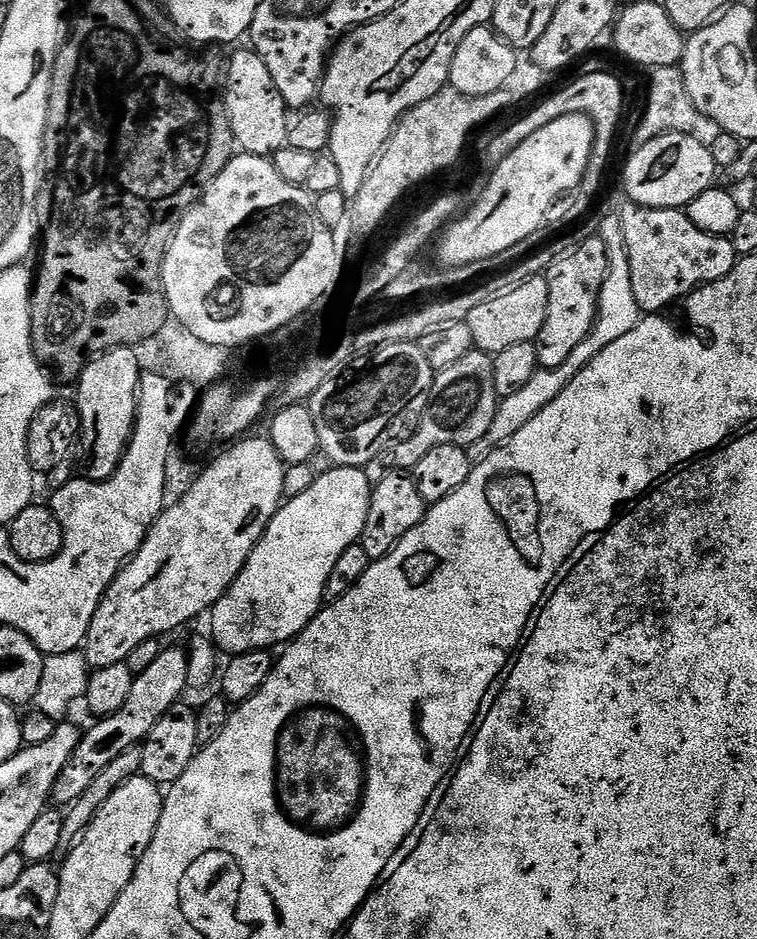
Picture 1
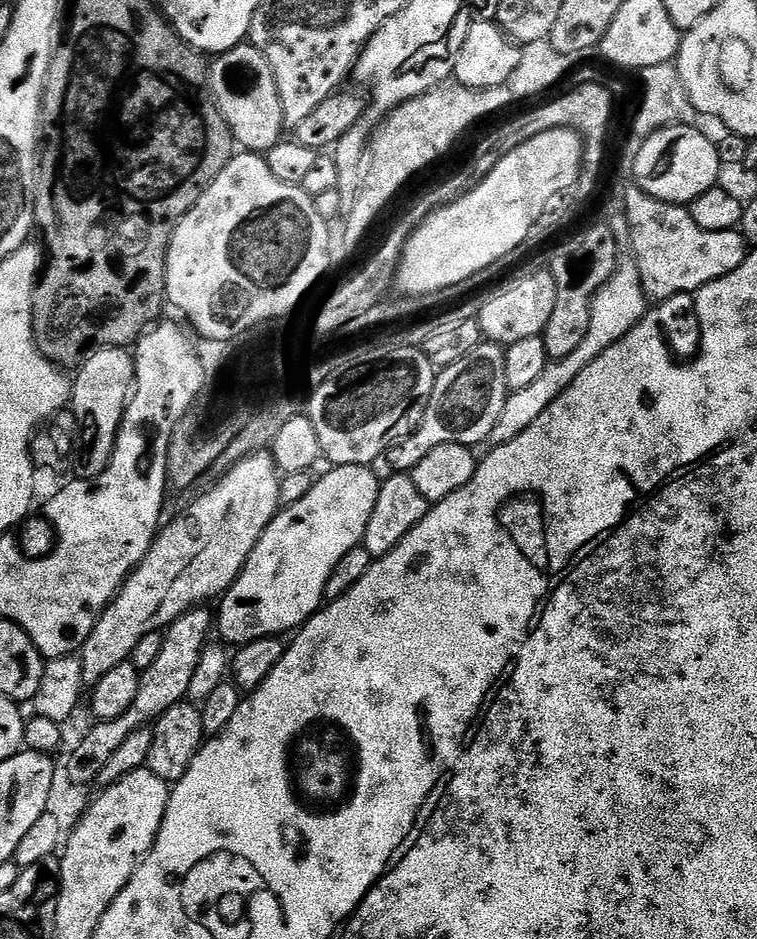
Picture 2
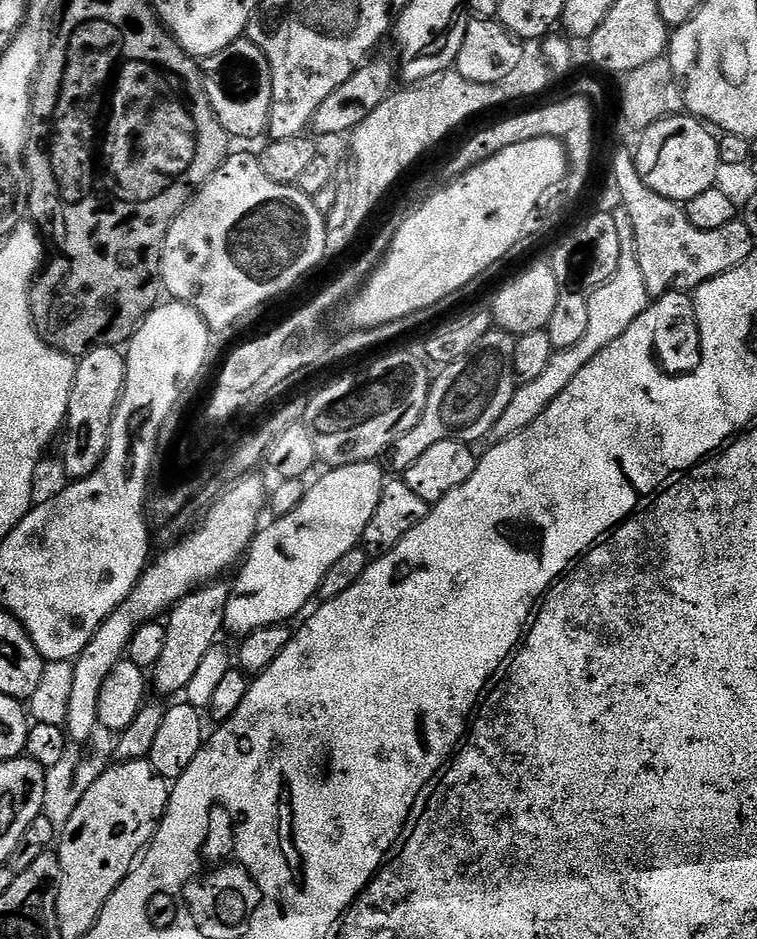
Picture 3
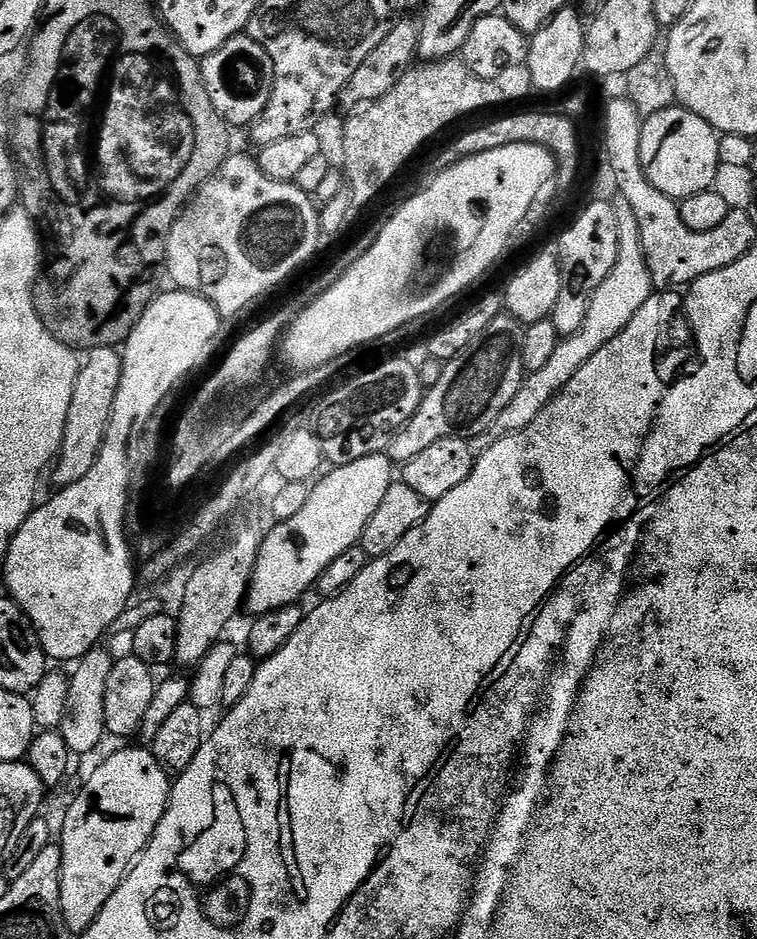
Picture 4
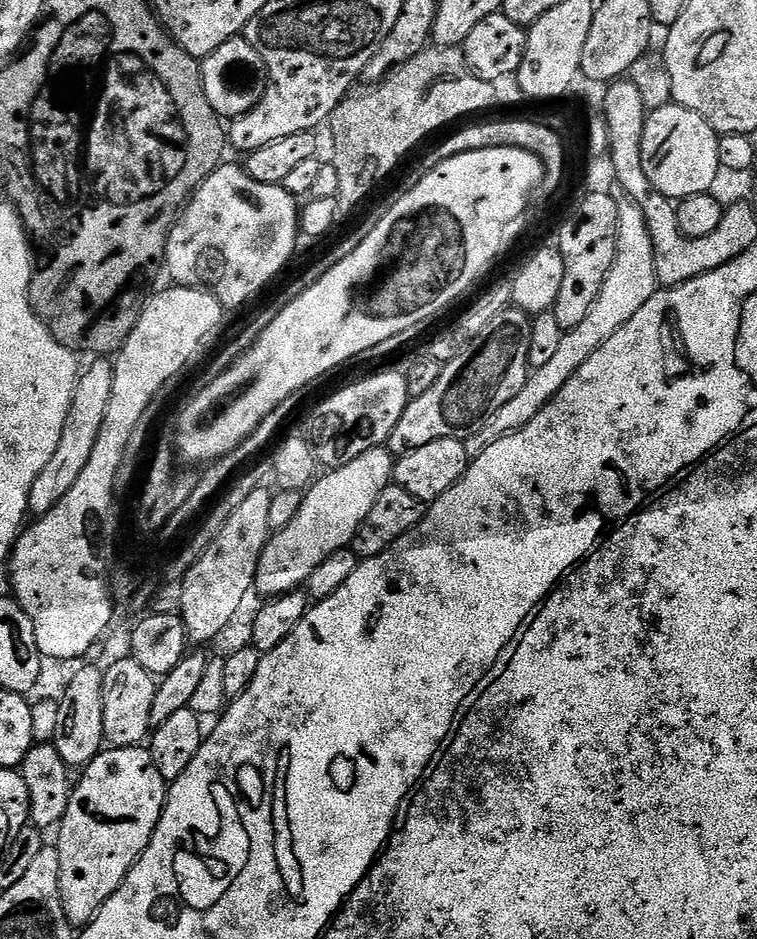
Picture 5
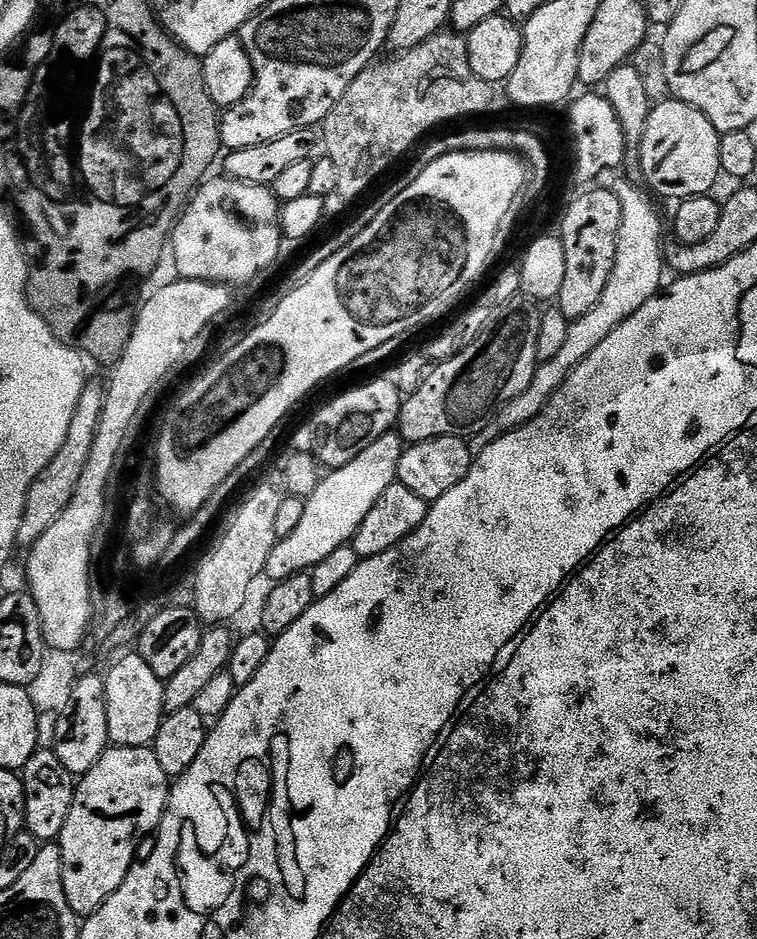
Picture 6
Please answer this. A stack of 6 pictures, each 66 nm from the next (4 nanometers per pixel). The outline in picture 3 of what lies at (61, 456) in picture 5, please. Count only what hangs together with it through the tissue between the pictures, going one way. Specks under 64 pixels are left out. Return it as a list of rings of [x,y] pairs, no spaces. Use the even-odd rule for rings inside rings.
[[[119,347],[94,348],[84,356],[79,357],[76,365],[76,377],[70,394],[70,406],[66,421],[66,433],[68,441],[64,444],[64,472],[72,480],[84,480],[95,468],[100,465],[105,450],[108,449],[108,435],[112,419],[116,413],[116,407],[120,396],[124,392],[124,379],[126,378],[126,366],[124,365],[125,353]]]

